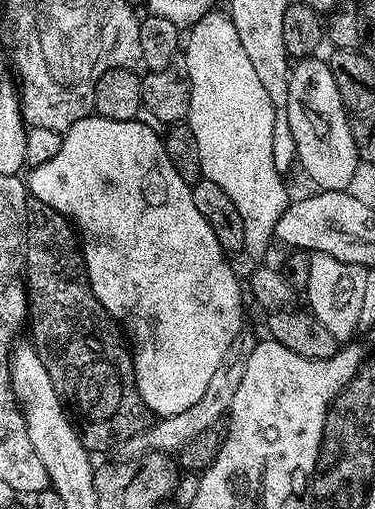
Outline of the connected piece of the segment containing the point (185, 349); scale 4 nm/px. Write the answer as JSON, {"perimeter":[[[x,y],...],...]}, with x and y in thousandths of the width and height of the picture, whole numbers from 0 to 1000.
{"perimeter":[[[232,228],[203,236],[203,244],[192,244],[171,257],[160,299],[149,299],[141,320],[120,328],[117,338],[93,342],[101,344],[91,350],[91,365],[85,358],[85,387],[96,393],[117,393],[117,401],[149,409],[149,417],[184,428],[203,446],[205,458],[219,466],[213,481],[224,509],[227,552],[240,572],[256,582],[256,589],[267,589],[267,597],[304,623],[307,633],[331,642],[333,654],[352,666],[363,754],[384,794],[395,794],[403,815],[429,823],[453,819],[464,811],[499,807],[512,794],[533,786],[544,762],[576,733],[576,723],[587,723],[587,707],[597,707],[597,692],[608,692],[608,676],[619,676],[619,668],[629,668],[629,660],[648,654],[645,578],[651,585],[651,570],[648,564],[645,570],[635,564],[635,546],[624,540],[621,527],[603,517],[605,493],[592,489],[587,472],[576,472],[565,448],[555,448],[555,432],[544,432],[523,401],[512,401],[509,360],[480,354],[480,338],[459,330],[459,314],[448,314],[435,265],[368,238],[333,240]]]}

